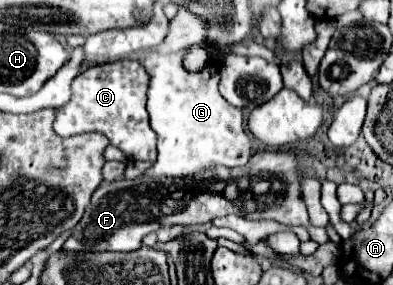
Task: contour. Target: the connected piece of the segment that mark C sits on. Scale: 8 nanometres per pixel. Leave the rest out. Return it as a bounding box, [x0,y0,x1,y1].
[55,60,157,162]

